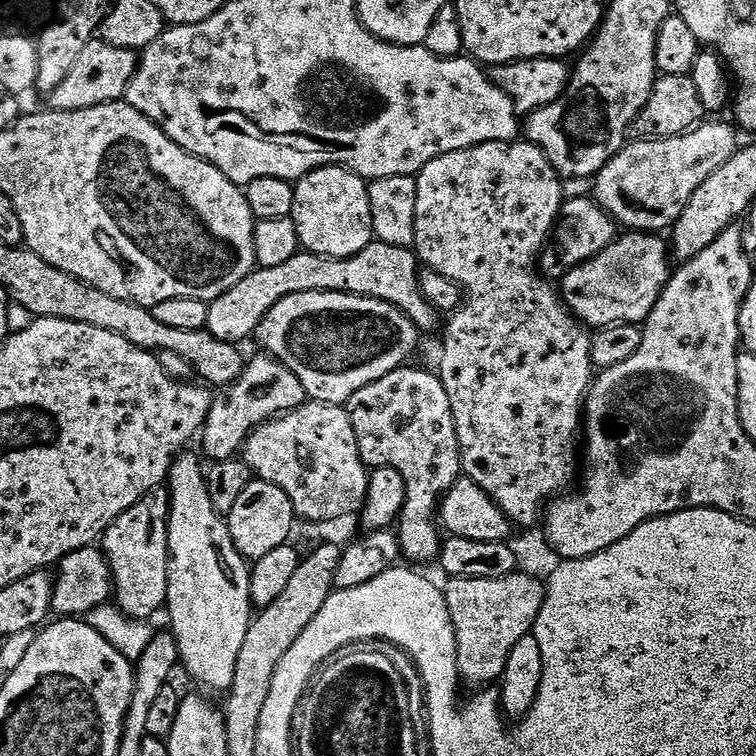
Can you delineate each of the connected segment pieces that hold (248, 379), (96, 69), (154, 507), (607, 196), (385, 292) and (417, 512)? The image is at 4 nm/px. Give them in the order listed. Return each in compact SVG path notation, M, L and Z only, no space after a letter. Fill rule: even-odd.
M259 355L245 363L244 371L233 384L217 391L212 397L210 414L206 414L206 422L198 436L199 443L204 443L203 455L208 455L209 461L237 459L255 428L261 428L267 420L274 420L309 403L306 386L298 382L298 374L294 374L294 370L273 356Z
M94 38L82 49L81 56L74 61L74 67L70 74L58 85L50 97L51 107L57 112L73 112L74 110L86 110L103 104L114 104L125 99L130 82L136 73L138 63L137 53L130 49L123 49L122 46L110 46L105 40Z
M167 487L146 494L104 531L102 551L112 571L114 603L130 618L148 620L168 603Z
M705 122L674 138L633 139L625 143L620 153L594 177L596 203L625 229L653 234L671 229L694 190L735 154L737 129L729 124Z
M374 242L358 254L343 260L315 256L303 250L296 253L290 262L269 268L257 267L256 271L242 278L238 286L230 286L226 294L211 300L208 306L208 332L214 338L228 344L241 342L255 333L262 318L282 298L303 292L349 292L352 296L369 296L402 310L414 322L422 334L428 334L441 327L442 316L426 300L420 289L418 257L412 248L399 248L389 244Z
M405 366L394 370L390 374L386 374L386 378L378 378L378 382L370 382L370 386L362 386L362 390L358 390L358 394L354 394L348 399L346 405L348 417L354 426L354 438L358 440L358 454L362 458L362 462L367 464L369 469L374 468L393 468L398 470L398 474L402 474L402 482L406 482L406 500L400 511L400 519L398 521L398 535L400 538L400 550L405 561L416 564L428 564L437 559L440 554L440 546L442 543L442 528L438 523L438 513L440 510L440 502L444 495L454 486L456 480L461 479L462 469L460 467L460 443L458 442L458 434L454 426L454 418L450 410L450 398L446 398L446 386L442 386L439 375L435 371L427 372L424 368L412 368L413 366Z

